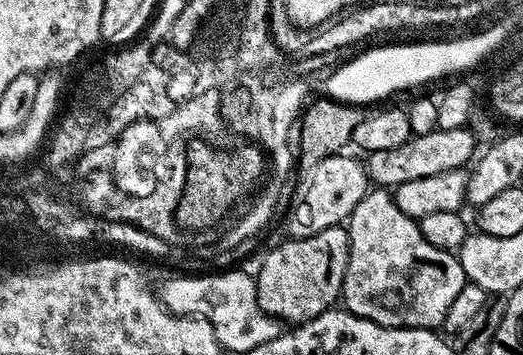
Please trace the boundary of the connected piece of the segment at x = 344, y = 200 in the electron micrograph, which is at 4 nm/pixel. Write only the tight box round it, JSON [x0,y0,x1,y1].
[282,155,370,238]

